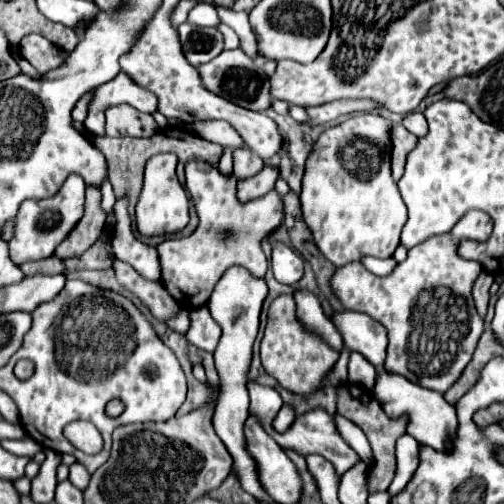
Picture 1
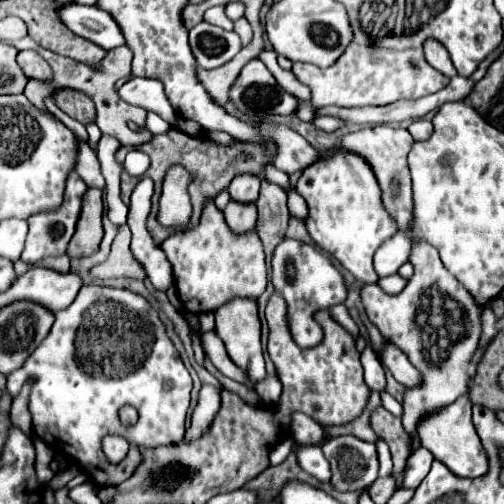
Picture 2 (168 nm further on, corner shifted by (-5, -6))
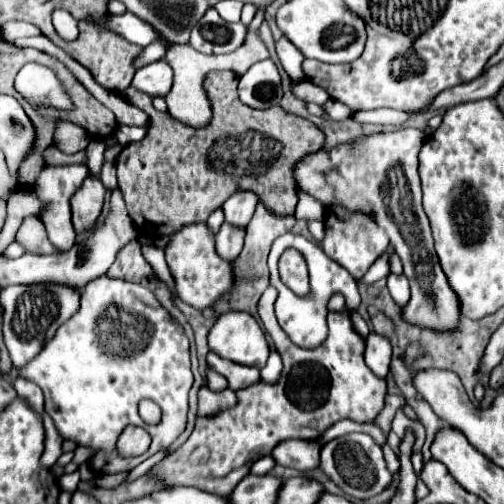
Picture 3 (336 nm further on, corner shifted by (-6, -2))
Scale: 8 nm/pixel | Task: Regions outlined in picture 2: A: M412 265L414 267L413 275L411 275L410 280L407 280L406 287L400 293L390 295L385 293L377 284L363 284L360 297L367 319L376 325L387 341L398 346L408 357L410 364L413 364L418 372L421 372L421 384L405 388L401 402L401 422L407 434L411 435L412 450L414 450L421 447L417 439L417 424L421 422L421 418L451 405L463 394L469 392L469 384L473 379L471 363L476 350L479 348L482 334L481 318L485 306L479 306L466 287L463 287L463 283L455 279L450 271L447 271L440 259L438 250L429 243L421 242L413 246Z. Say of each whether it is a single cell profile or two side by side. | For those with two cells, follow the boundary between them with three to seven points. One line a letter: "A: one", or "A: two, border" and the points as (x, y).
A: one

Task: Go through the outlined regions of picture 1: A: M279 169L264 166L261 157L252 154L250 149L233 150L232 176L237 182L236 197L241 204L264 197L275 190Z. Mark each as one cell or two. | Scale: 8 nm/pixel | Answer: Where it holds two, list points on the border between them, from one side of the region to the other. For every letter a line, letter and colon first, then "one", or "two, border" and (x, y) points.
A: two, border (264, 168), (252, 176), (238, 181)

